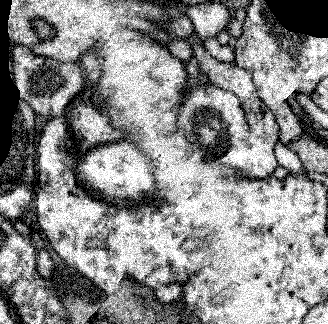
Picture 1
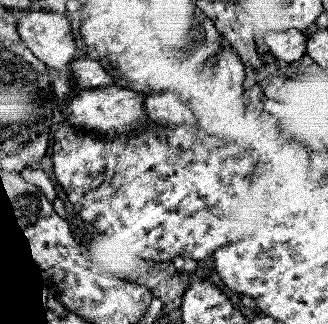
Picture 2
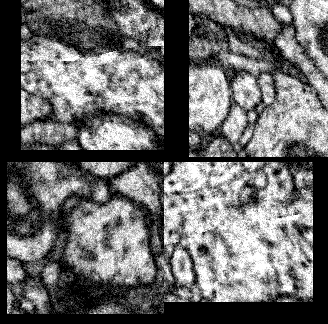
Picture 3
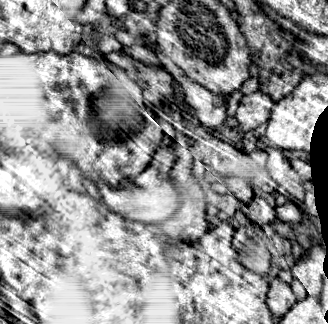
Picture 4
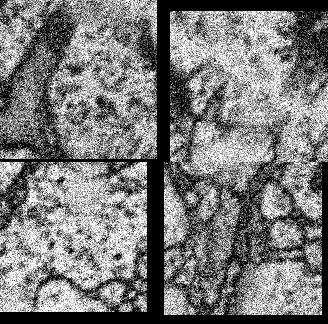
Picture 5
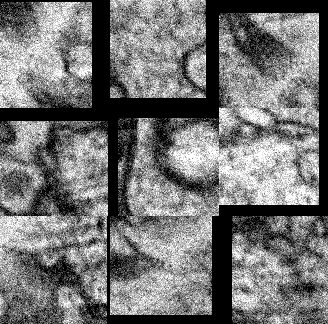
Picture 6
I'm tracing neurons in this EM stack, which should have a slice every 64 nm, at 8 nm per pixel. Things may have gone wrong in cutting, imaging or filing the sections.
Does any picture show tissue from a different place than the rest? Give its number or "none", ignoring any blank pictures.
none

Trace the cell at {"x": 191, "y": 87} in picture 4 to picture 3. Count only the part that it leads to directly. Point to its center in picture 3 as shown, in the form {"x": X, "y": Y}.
{"x": 266, "y": 84}

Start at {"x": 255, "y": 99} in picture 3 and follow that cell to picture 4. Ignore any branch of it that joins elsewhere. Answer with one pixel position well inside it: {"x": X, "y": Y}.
{"x": 255, "y": 110}

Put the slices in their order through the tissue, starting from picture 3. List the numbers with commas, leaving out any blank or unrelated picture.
3, 1, 6, 5, 2, 4

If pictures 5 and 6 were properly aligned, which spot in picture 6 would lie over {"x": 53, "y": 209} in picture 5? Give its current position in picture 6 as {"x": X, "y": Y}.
{"x": 117, "y": 38}

